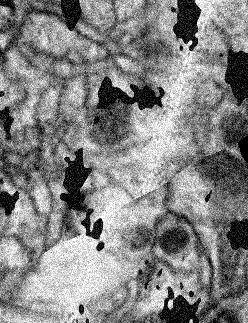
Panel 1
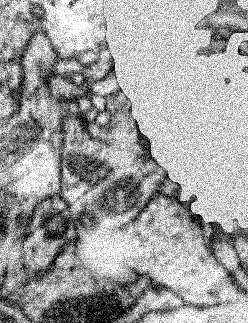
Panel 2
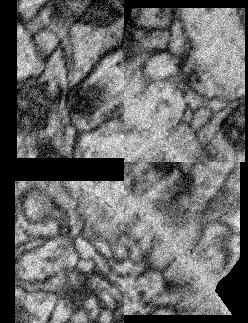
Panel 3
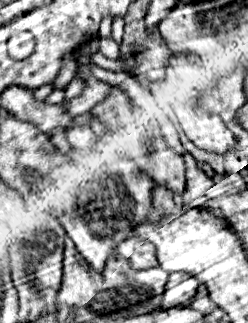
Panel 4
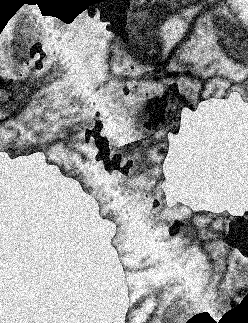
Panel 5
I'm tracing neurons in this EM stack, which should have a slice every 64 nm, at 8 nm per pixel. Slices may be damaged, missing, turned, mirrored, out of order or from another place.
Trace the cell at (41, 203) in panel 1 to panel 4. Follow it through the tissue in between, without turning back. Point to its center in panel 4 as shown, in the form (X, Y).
(245, 220)

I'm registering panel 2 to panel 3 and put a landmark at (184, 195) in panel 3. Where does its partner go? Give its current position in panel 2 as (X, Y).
(46, 136)

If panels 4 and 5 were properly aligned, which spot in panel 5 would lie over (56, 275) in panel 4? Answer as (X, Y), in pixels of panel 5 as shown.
(173, 31)

